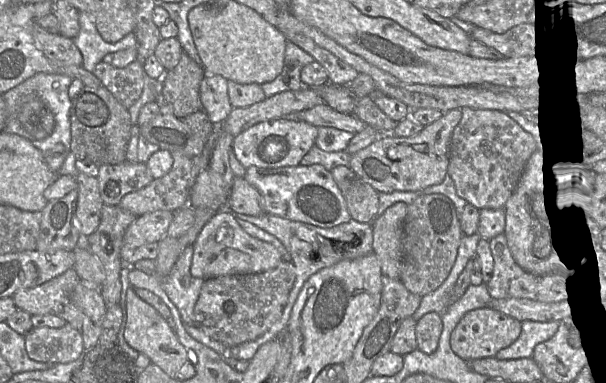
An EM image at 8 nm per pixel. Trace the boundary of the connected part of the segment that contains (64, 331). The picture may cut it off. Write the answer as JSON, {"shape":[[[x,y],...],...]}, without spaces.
{"shape":[[[66,324],[62,328],[33,328],[25,335],[25,347],[28,356],[37,362],[63,364],[75,361],[85,351],[80,331]]]}

